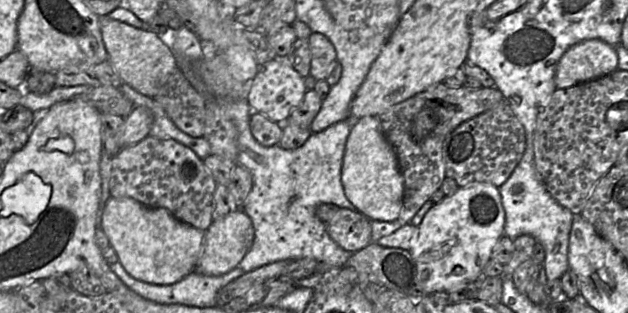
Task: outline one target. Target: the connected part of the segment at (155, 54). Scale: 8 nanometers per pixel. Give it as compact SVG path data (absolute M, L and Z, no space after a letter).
M99 16L99 26L108 60L123 81L142 95L155 97L179 70L175 53L152 30L134 28L107 16Z

